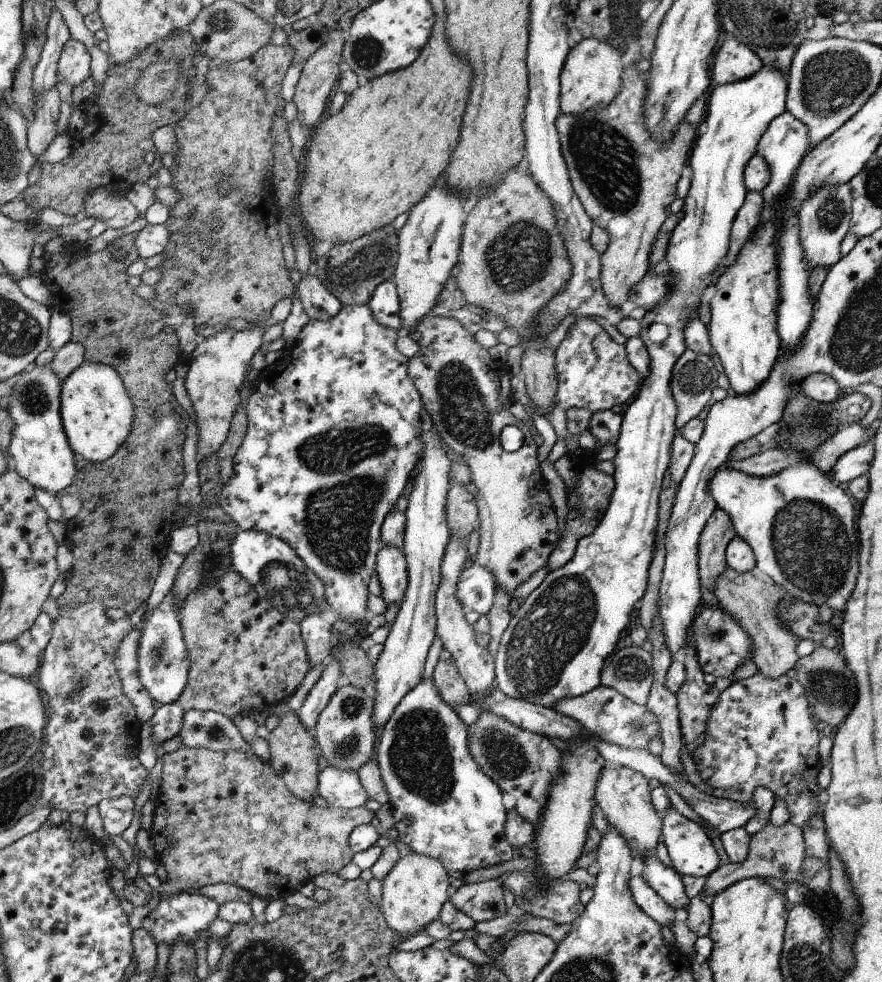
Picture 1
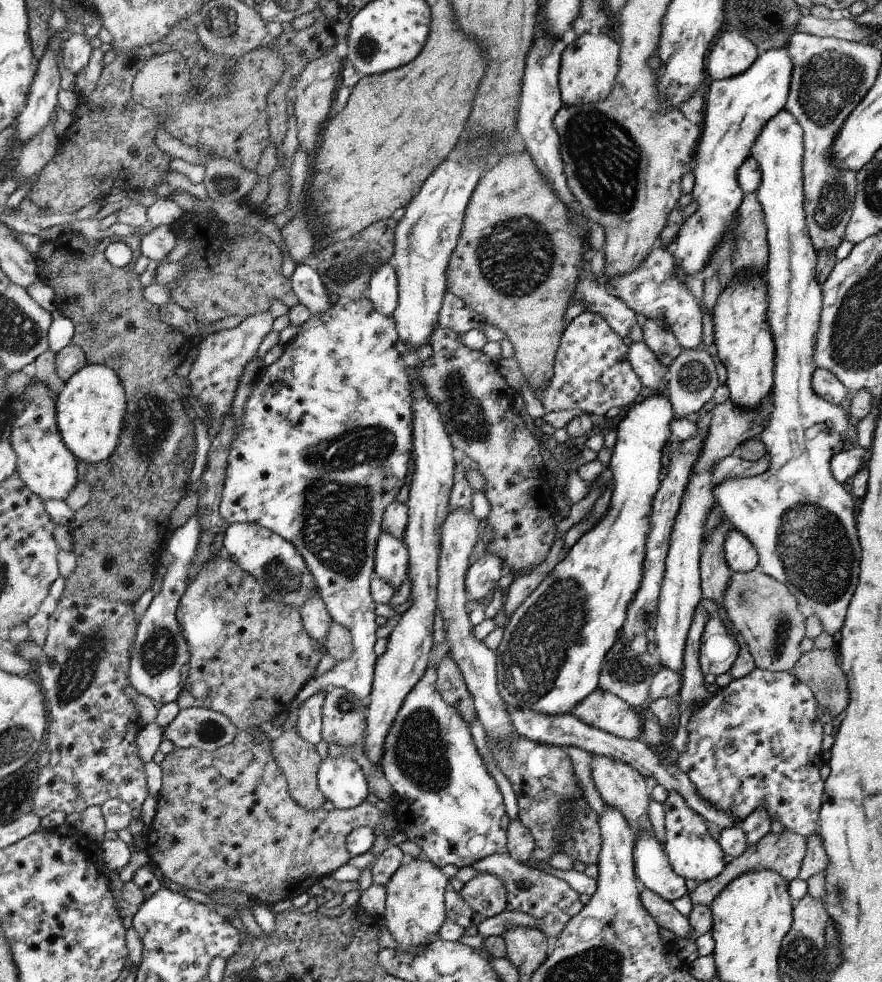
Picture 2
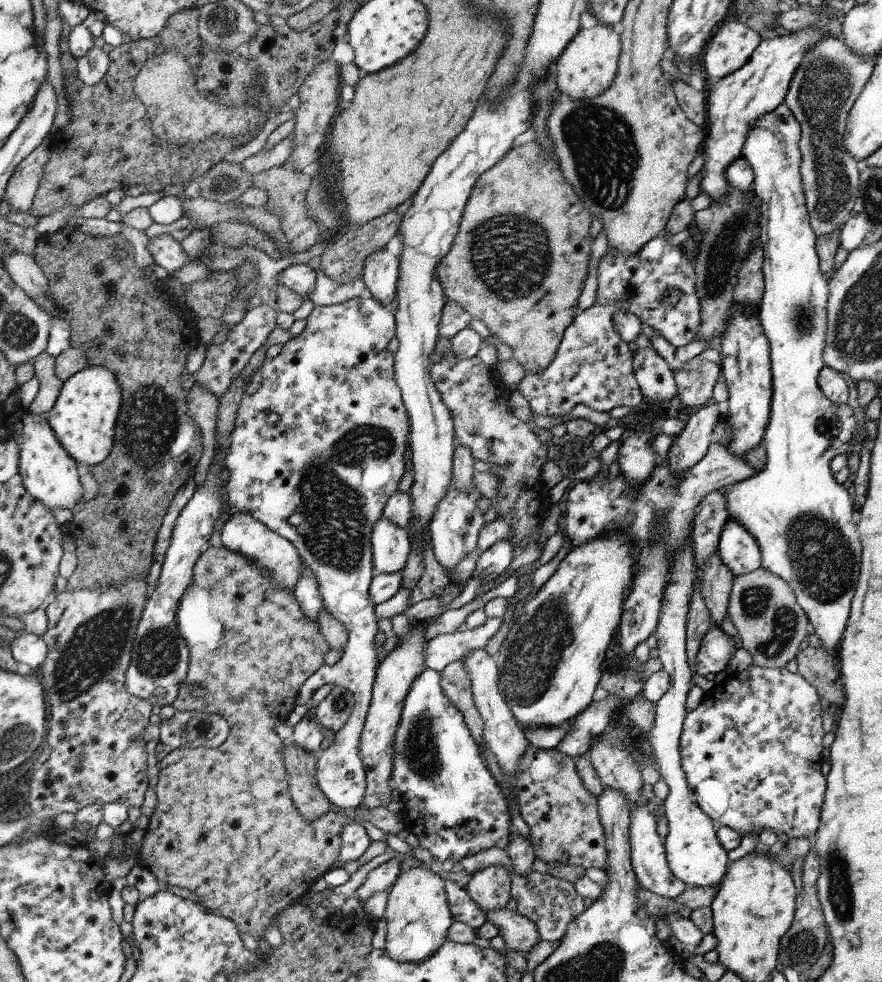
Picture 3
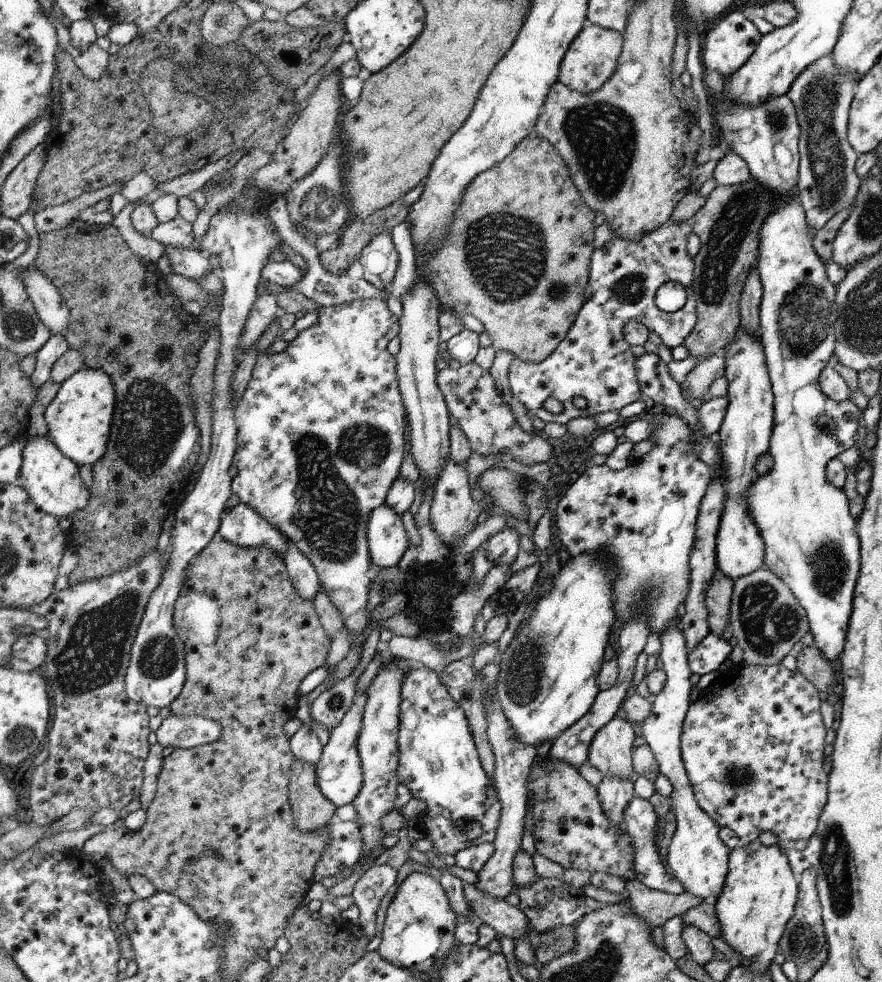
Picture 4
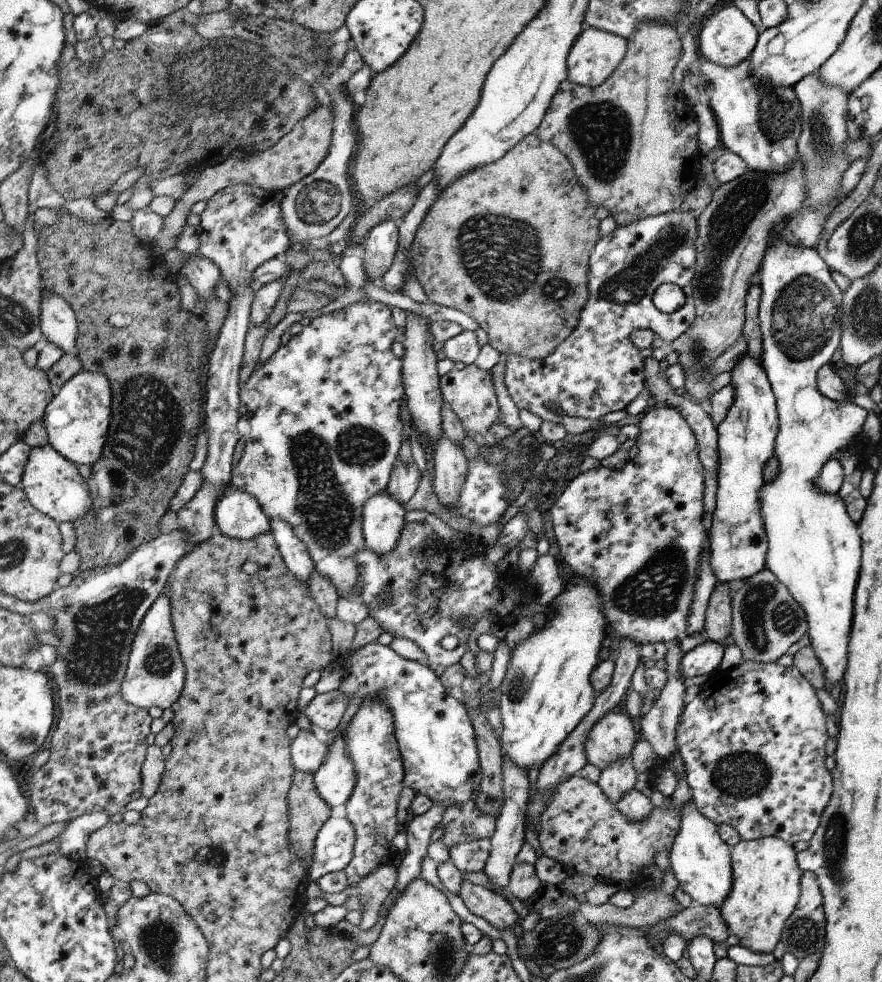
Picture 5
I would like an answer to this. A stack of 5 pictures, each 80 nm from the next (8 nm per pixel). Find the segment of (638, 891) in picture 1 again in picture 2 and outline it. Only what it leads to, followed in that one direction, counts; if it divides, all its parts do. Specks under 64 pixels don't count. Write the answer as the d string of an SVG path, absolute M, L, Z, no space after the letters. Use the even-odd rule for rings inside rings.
M640 881L639 899L642 906L652 915L662 928L674 932L677 937L686 938L690 934L695 935L695 930L690 926L687 917L682 915L670 901L665 901L661 896L644 887Z

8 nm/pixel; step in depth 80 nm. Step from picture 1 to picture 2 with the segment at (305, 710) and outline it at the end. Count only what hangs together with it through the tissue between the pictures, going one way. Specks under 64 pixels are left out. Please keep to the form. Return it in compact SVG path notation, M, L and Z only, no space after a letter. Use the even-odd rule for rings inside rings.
M332 688L320 689L309 696L297 710L296 728L298 734L312 744L321 740L321 712L325 703L325 696Z

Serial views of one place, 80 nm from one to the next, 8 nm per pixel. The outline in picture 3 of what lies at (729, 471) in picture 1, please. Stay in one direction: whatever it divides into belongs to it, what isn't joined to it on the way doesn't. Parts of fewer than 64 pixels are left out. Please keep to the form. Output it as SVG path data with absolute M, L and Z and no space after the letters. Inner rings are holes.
M782 103L778 106L778 108L775 108L772 112L761 116L761 118L757 120L755 126L752 127L749 135L746 137L746 142L744 143L742 149L742 156L752 165L755 174L755 181L753 182L752 190L756 195L759 206L760 224L758 228L757 240L763 248L763 277L765 280L765 289L761 303L759 304L759 316L770 345L773 395L771 398L770 418L768 424L766 425L766 430L761 442L762 446L766 449L767 461L765 467L760 472L756 472L754 476L734 483L728 488L724 488L722 492L727 511L729 512L729 518L738 521L744 528L747 528L747 531L757 540L758 546L761 550L762 567L764 567L767 571L770 571L772 574L783 578L788 583L788 586L792 588L794 594L796 595L798 604L806 613L806 616L809 618L809 622L813 624L815 634L822 639L824 648L836 654L838 644L842 638L844 629L846 628L846 622L850 614L850 600L852 600L852 596L854 596L854 588L856 588L856 582L858 582L858 570L860 570L860 562L858 562L858 560L860 560L860 540L858 540L858 530L856 530L856 524L854 524L854 520L852 520L852 514L854 514L855 508L855 504L853 503L853 493L849 487L844 487L843 484L840 484L834 478L831 471L831 460L840 453L849 452L848 442L850 442L854 436L853 431L856 428L857 422L850 405L834 404L834 402L828 400L828 398L824 396L824 393L820 390L817 383L819 372L822 370L822 367L825 366L822 355L823 348L825 347L825 336L827 331L827 300L829 295L829 284L827 281L828 278L822 274L819 267L819 256L817 255L815 247L817 236L814 234L814 231L810 226L809 212L807 211L807 206L805 205L803 182L800 174L800 137L800 123L796 120L796 117L792 114L788 105L786 103Z

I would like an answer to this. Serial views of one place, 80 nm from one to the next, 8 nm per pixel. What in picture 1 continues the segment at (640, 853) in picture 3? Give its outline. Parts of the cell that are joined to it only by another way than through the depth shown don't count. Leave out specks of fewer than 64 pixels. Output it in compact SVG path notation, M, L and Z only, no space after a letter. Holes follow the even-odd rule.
M656 854L642 857L643 870L641 875L666 904L674 910L686 910L691 901L686 895L685 886L676 870L664 866Z

